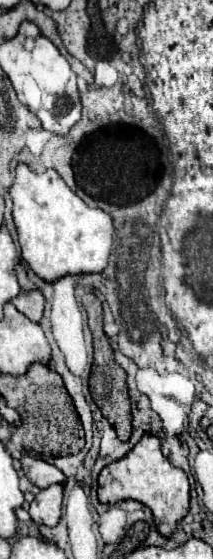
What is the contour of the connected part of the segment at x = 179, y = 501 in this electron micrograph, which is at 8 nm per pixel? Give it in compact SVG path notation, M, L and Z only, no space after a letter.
M143 435L141 441L119 461L109 463L99 473L99 501L117 503L123 499L135 499L147 505L153 511L157 531L163 537L169 537L179 519L189 513L189 479L185 471L173 467L167 457L161 453L161 443L155 435Z

